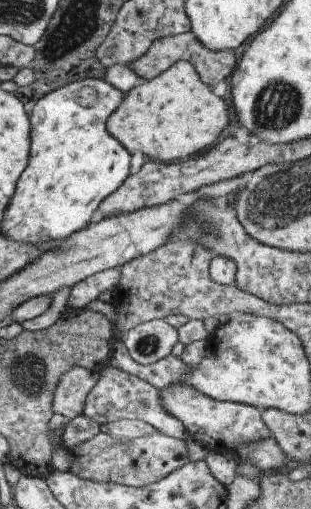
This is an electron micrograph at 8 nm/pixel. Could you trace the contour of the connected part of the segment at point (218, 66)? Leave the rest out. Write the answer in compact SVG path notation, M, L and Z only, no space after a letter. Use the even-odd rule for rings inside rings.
M190 31L156 39L151 43L150 47L147 48L147 51L143 52L143 55L131 60L127 65L138 78L150 80L179 60L189 62L198 73L199 79L209 87L213 87L216 83L219 83L221 79L226 80L225 77L227 77L229 73L232 73L231 69L233 69L235 65L235 57L232 51L209 51L195 39L195 36Z

